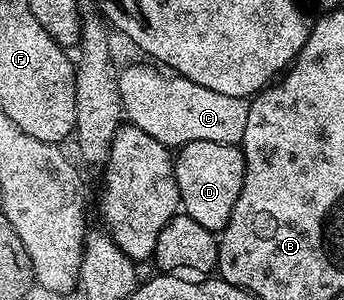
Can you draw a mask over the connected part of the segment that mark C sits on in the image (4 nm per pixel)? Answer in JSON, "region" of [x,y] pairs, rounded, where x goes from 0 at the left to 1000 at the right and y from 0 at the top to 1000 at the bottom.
{"region":[[[381,217],[343,240],[355,373],[378,413],[494,497],[549,473],[698,480],[727,367],[721,327],[637,317],[631,303],[558,277],[538,257],[462,237],[427,217]]]}

